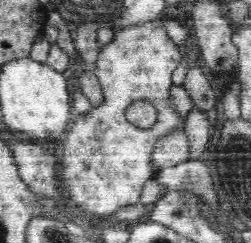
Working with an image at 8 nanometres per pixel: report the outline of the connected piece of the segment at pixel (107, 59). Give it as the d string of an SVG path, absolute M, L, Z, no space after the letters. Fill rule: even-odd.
M160 21L143 22L143 24L126 25L125 28L114 28L115 34L112 42L102 46L94 68L102 91L103 100L100 105L93 107L89 112L80 114L71 124L67 137L64 139L65 156L63 156L63 168L61 168L61 176L65 190L69 192L71 200L79 206L83 206L87 213L97 216L109 216L115 214L115 210L119 210L121 206L137 205L143 185L147 180L155 179L155 174L151 168L151 157L153 149L158 138L171 134L175 130L185 130L186 120L181 117L181 113L175 109L173 101L171 101L171 76L173 70L177 68L183 53L171 37L165 32L163 24ZM135 100L149 100L157 112L159 118L155 122L155 126L151 126L149 130L137 128L133 124L129 124L126 118L127 108L135 102Z

